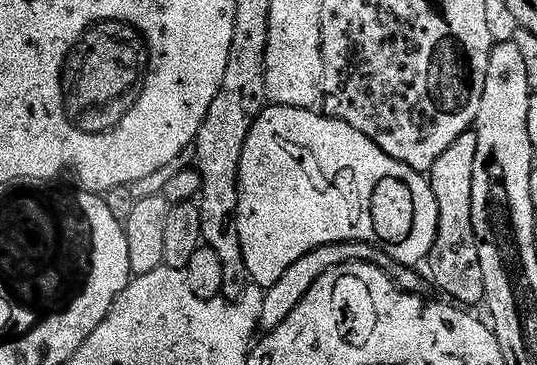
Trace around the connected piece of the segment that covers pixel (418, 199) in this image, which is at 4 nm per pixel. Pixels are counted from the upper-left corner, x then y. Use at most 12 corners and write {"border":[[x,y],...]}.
{"border":[[269,105],[243,145],[237,232],[267,289],[370,243],[424,264],[428,178],[359,129]]}

